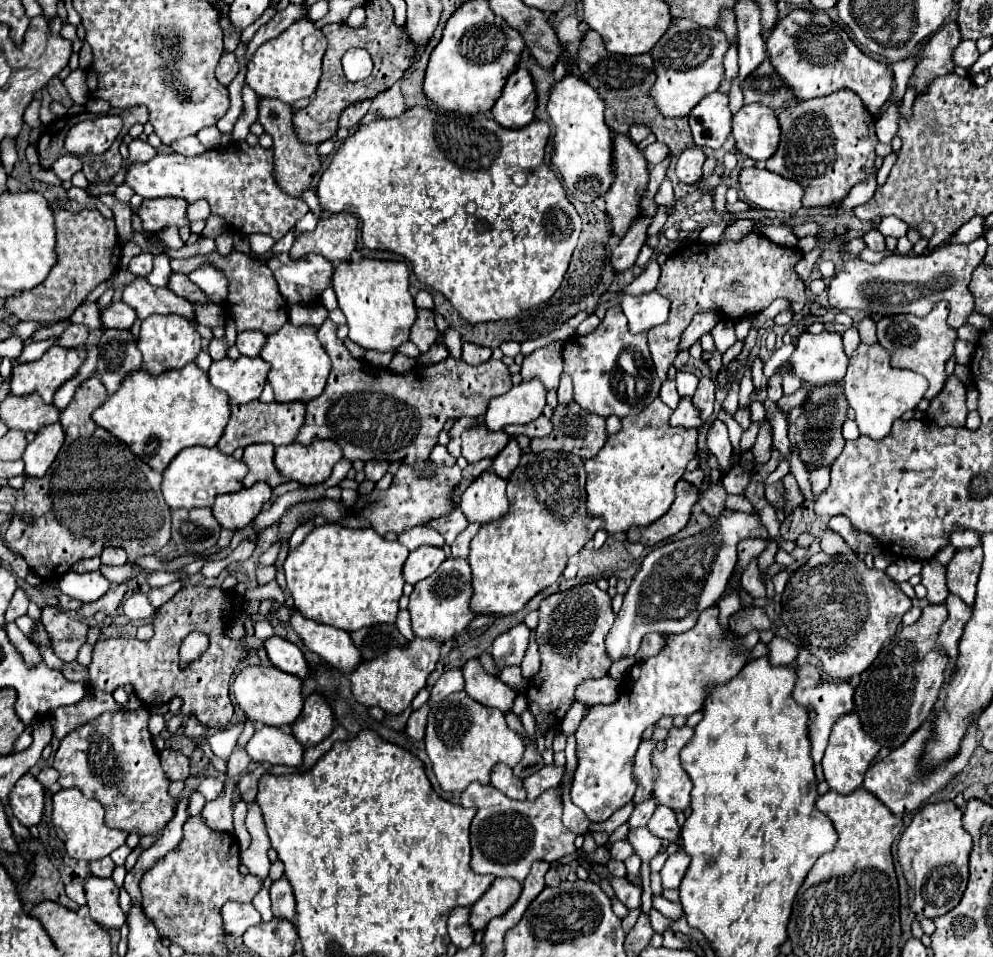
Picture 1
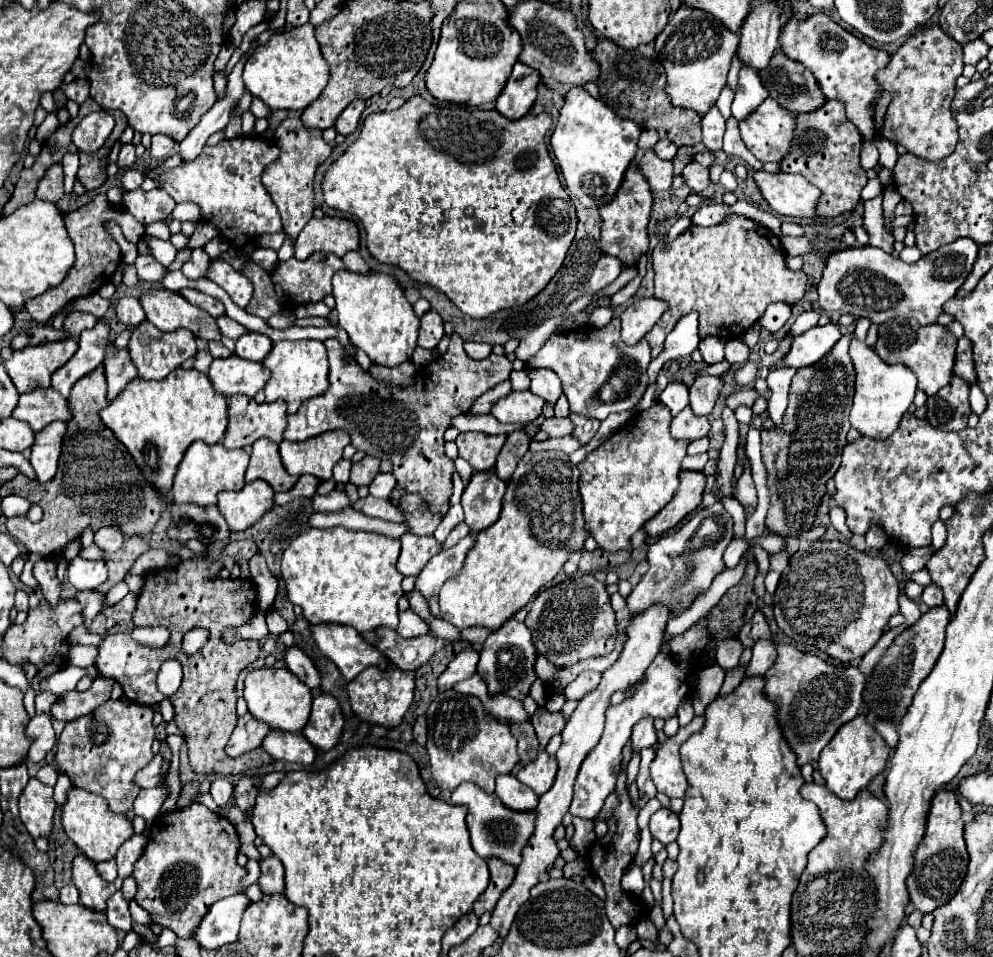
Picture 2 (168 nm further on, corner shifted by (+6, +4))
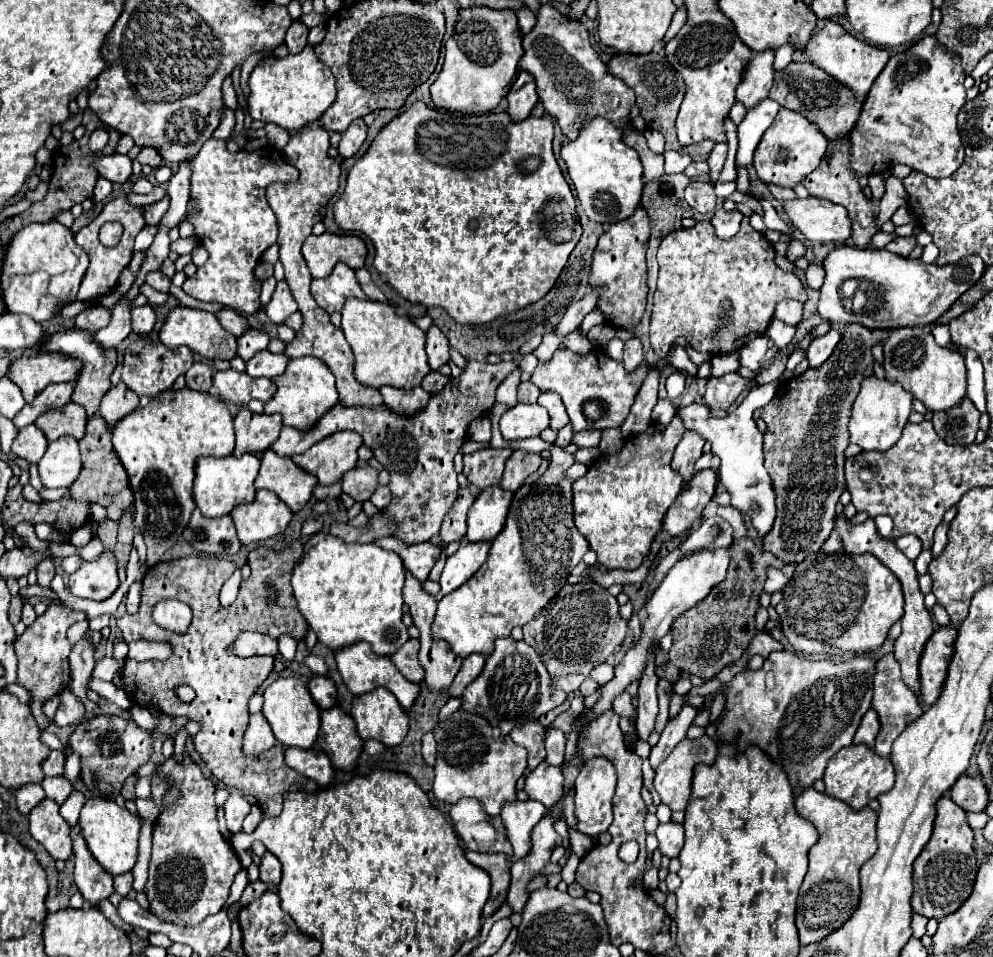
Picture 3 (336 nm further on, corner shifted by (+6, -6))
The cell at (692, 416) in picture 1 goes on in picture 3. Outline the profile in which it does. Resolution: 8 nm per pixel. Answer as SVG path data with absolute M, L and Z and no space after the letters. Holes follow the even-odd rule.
M687 429L687 431L683 433L679 445L675 447L673 463L671 463L671 465L673 465L675 471L679 471L679 473L683 475L683 481L685 481L685 483L687 483L687 481L693 477L693 473L695 473L693 465L695 465L695 461L697 461L697 459L701 457L701 453L703 453L703 445L705 445L705 439L703 439L697 431Z

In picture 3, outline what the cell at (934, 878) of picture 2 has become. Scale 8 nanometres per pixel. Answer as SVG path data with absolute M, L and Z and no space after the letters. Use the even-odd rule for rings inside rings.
M943 795L937 801L933 835L913 863L913 911L927 919L943 919L945 915L951 915L971 895L975 875L977 859L973 855L973 829L967 823L965 811L961 811L949 795Z

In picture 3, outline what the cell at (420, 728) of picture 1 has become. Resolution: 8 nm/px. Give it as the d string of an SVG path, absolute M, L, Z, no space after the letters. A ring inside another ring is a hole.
M425 733L425 735L423 735L421 749L423 749L423 759L425 759L425 763L433 767L433 763L435 763L435 753L437 753L437 743L435 743L435 739L433 739L433 733Z

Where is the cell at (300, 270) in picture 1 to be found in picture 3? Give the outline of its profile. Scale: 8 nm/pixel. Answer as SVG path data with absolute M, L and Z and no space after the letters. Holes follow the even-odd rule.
M337 263L333 273L325 279L313 279L311 281L311 295L317 301L321 309L325 309L329 315L333 311L341 311L343 301L347 297L359 297L365 299L365 293L361 291L355 273L345 263Z

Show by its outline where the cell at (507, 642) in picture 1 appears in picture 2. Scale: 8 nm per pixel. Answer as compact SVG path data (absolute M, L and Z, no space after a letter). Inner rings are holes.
M509 619L497 631L491 631L487 641L483 643L477 675L487 683L491 695L505 693L509 697L523 701L529 695L533 681L537 679L533 671L535 659L537 659L537 651L531 643L531 631L525 627L525 623L519 623L517 619Z

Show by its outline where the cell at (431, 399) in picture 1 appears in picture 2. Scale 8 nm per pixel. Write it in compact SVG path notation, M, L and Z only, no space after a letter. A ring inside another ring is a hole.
M453 333L447 353L439 361L433 361L429 373L419 373L411 387L395 387L373 379L353 361L345 363L343 347L337 339L327 339L325 347L331 363L331 385L327 393L305 401L297 413L287 417L289 423L283 439L305 441L325 431L345 429L351 433L351 443L357 449L393 463L399 489L417 493L435 515L445 517L453 495L455 463L445 455L443 435L451 427L453 417L467 413L477 397L509 379L511 361L505 355L493 353L487 359L475 361L463 351L463 339Z

